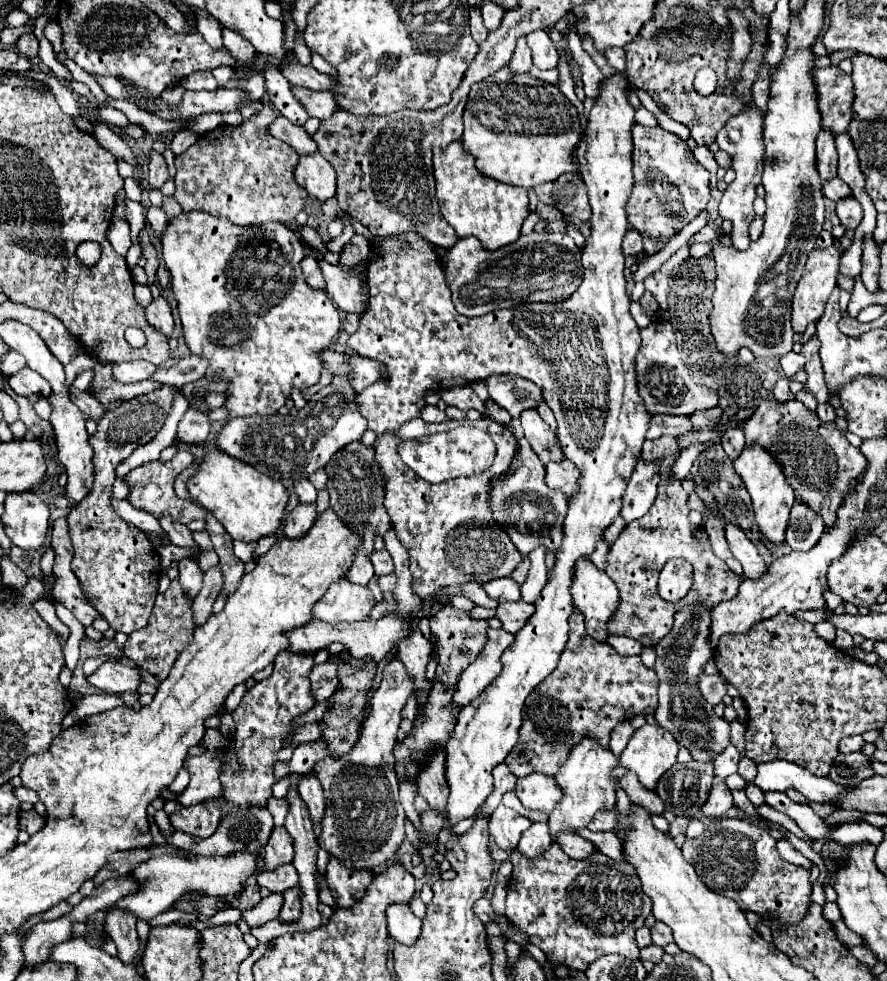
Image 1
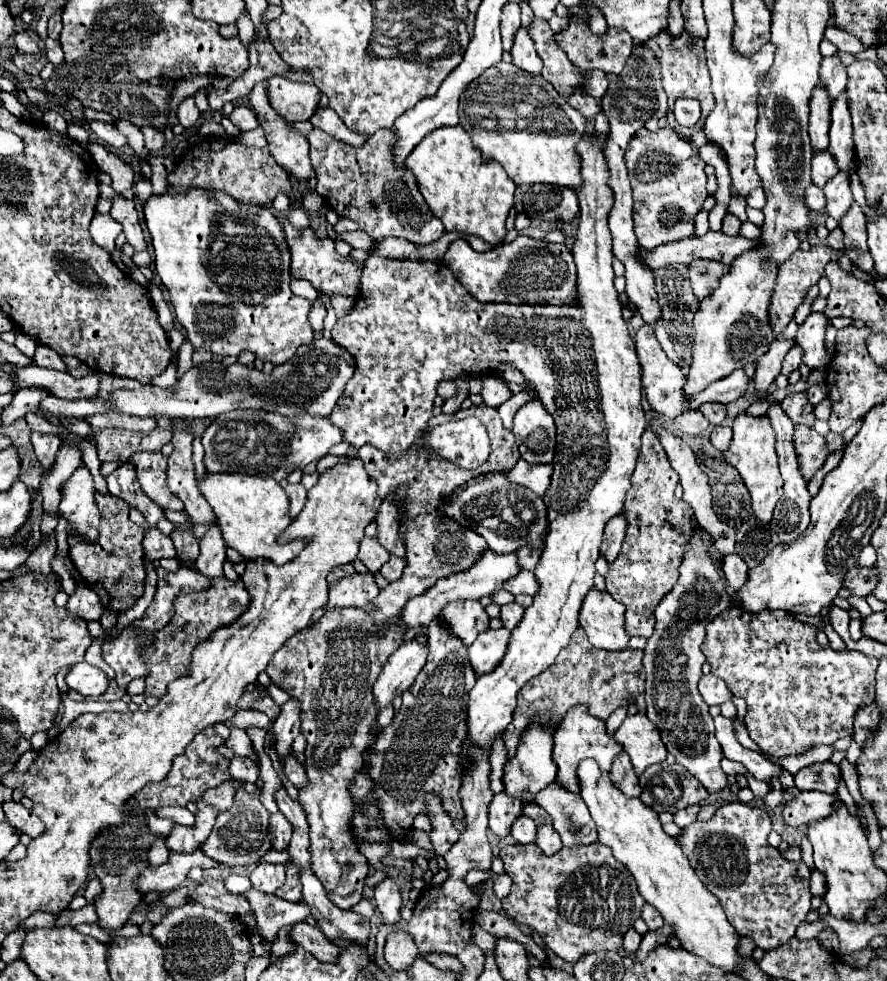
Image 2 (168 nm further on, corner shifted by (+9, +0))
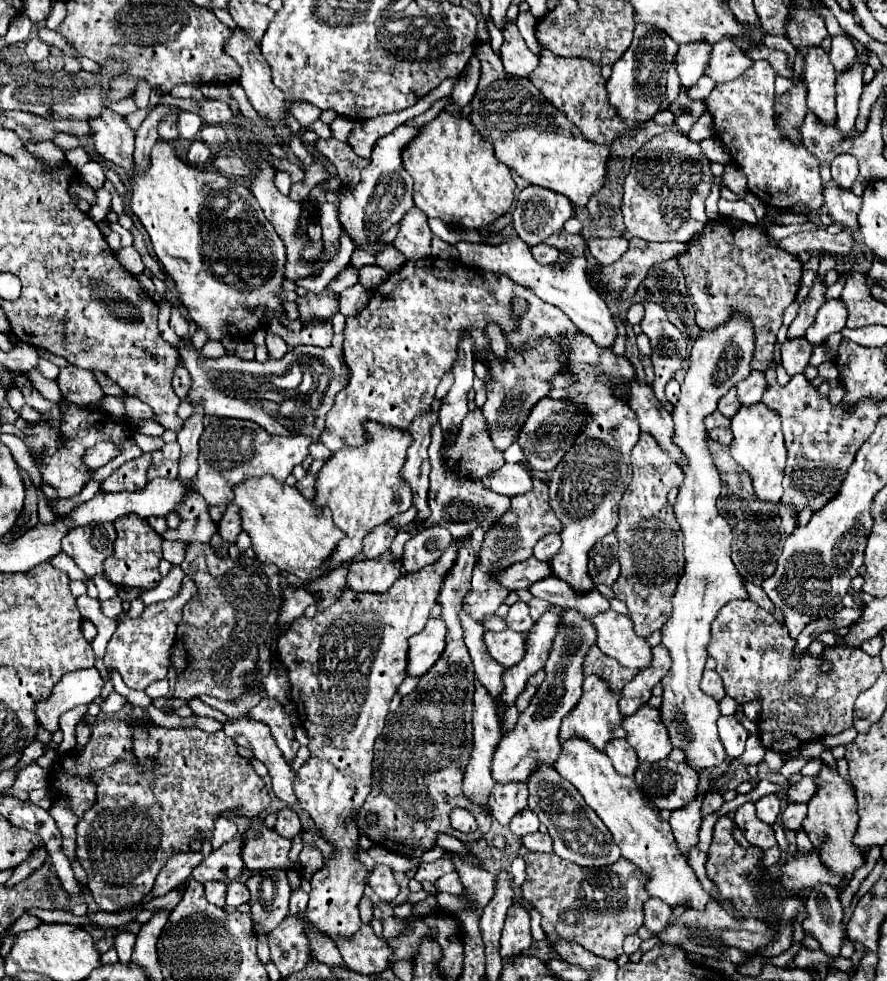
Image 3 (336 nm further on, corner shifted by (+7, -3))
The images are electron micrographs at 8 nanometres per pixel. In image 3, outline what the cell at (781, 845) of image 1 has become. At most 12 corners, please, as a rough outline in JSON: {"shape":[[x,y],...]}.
{"shape":[[754,802],[734,816],[752,846],[762,850],[776,844],[770,824],[756,816]]}

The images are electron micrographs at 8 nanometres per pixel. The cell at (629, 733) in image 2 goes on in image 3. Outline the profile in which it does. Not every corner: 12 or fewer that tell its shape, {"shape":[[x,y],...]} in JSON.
{"shape":[[658,708],[624,718],[640,762],[668,758],[672,742]]}

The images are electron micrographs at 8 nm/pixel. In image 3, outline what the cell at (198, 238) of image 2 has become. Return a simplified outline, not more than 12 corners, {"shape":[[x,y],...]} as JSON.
{"shape":[[156,142],[130,210],[222,340],[282,314],[252,192]]}

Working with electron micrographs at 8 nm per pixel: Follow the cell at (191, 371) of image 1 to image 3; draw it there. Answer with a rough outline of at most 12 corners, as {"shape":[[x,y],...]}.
{"shape":[[208,340],[200,352],[210,358],[226,354],[224,344]]}

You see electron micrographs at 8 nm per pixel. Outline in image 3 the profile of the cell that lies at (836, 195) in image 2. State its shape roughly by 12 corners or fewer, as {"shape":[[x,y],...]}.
{"shape":[[850,154],[832,160],[832,178],[850,188],[858,176],[858,160]]}

